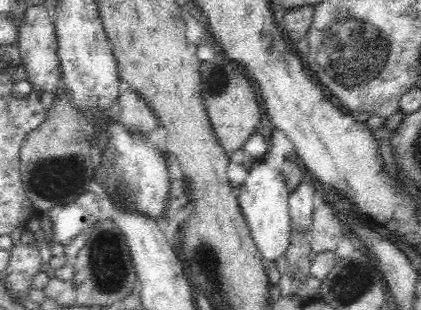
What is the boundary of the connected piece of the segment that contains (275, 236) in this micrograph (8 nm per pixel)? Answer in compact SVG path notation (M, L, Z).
M265 160L247 162L247 168L249 168L249 176L243 182L241 196L237 200L241 214L247 222L247 228L253 236L253 242L255 242L263 262L279 262L279 258L283 258L287 254L287 248L291 244L291 236L289 236L293 230L293 220L291 220L291 212L289 212L291 190L287 190L283 172L277 172L271 166L267 166Z

